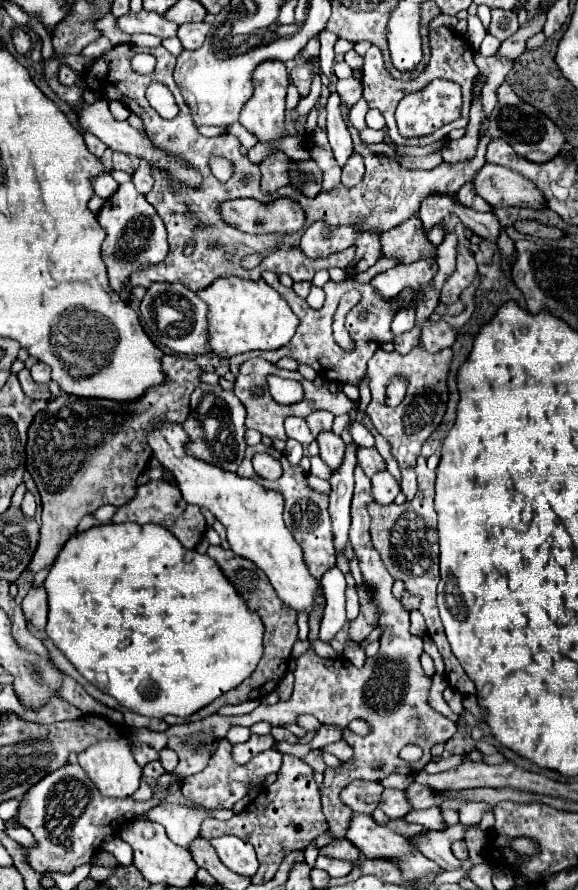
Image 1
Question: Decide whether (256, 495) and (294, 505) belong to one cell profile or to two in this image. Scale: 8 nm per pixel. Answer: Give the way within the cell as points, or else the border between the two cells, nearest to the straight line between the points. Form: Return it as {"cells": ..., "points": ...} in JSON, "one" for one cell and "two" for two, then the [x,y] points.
{"cells":"two","points":[[236,471],[239,476],[250,478],[262,484],[266,489],[276,490],[283,495],[285,524],[292,532],[297,544],[303,549],[305,559]]}

